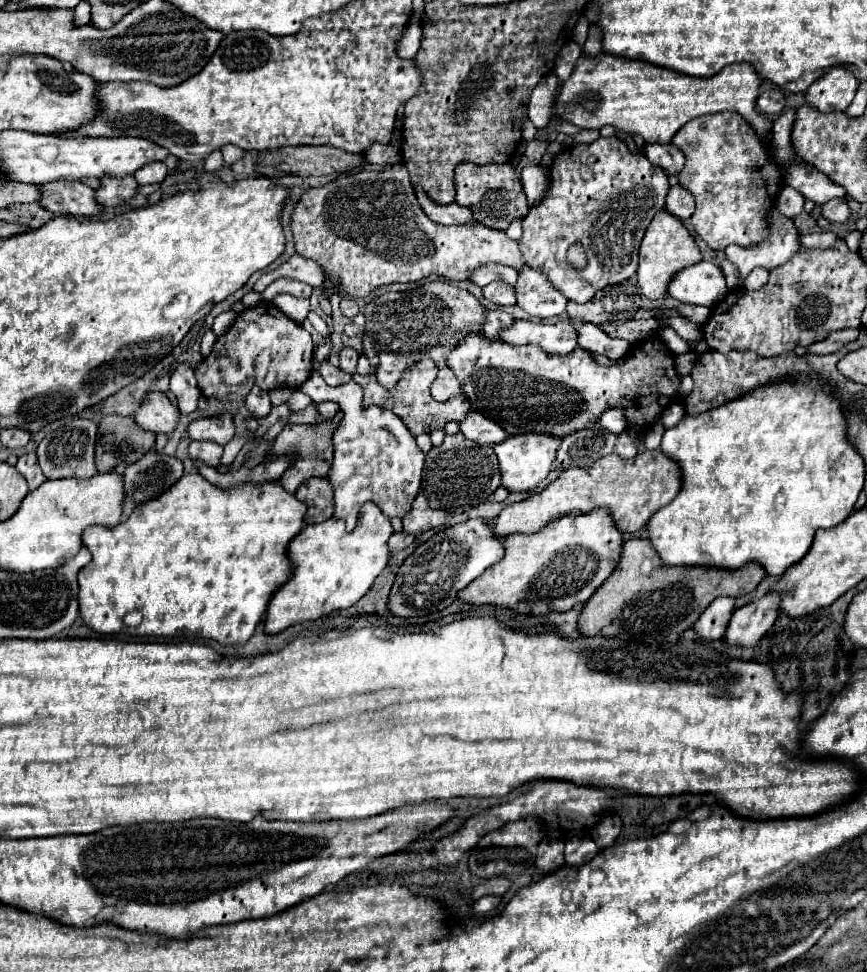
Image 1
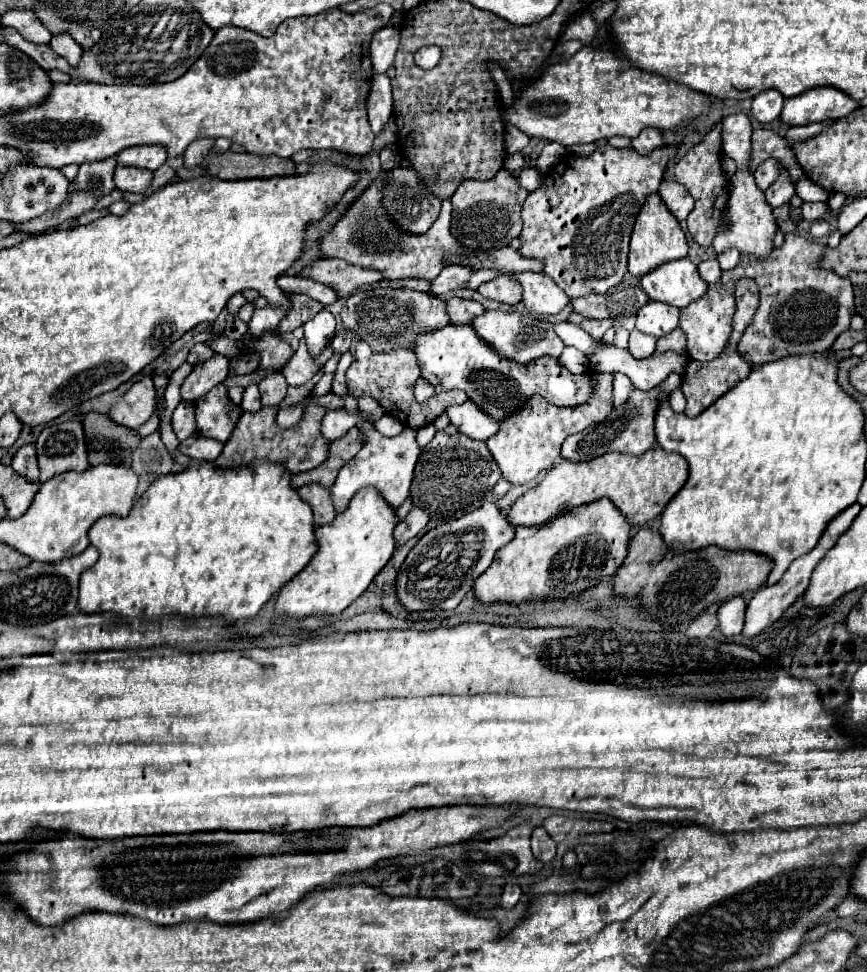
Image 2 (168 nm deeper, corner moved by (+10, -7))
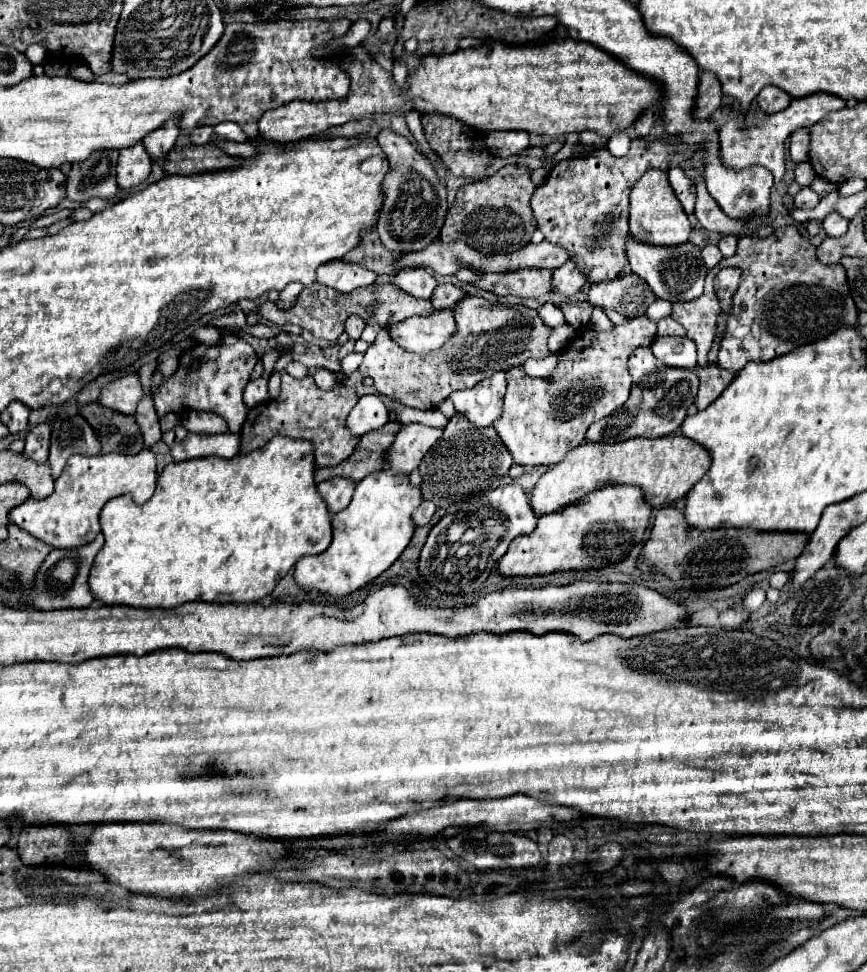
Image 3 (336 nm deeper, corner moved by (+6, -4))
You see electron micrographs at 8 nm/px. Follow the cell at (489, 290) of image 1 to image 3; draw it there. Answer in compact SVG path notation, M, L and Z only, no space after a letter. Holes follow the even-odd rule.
M519 269L511 273L483 273L475 283L477 287L495 295L515 295L537 299L551 287L551 269Z

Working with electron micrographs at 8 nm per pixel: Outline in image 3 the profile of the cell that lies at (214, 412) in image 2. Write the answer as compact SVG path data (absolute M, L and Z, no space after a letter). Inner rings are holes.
M223 331L223 335L225 335L223 345L215 345L215 347L195 345L193 349L181 355L177 373L171 379L167 379L155 393L155 409L159 415L167 411L177 411L177 403L191 403L193 409L211 411L223 417L229 431L239 433L249 411L247 405L243 403L243 389L257 363L257 353L237 335L229 331Z

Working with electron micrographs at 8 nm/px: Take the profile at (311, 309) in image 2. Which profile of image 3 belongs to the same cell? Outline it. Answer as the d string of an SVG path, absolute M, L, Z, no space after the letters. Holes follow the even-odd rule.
M313 283L309 287L305 287L295 303L293 309L289 311L281 311L275 307L275 303L265 301L261 303L261 307L257 311L249 311L247 313L247 325L255 325L259 319L269 319L275 325L299 325L301 329L307 329L315 339L325 339L325 341L335 341L345 331L345 321L351 315L361 317L365 323L377 323L379 327L391 327L397 325L399 321L405 321L407 317L415 317L415 315L431 315L435 309L429 301L411 297L407 293L403 293L401 289L395 289L393 283L375 283L369 287L361 287L355 289L351 293L339 293L335 289L329 289L325 285Z

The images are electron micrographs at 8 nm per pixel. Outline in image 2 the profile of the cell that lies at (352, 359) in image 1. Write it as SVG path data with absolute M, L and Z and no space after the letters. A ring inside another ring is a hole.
M349 330L337 332L337 336L335 336L333 342L331 342L331 348L333 348L335 352L339 352L339 354L345 354L345 352L351 348L351 338L353 338L353 334L351 334Z

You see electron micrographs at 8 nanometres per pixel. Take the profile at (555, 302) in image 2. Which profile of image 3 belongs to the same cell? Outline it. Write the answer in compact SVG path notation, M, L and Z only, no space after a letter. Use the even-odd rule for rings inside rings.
M567 261L559 269L553 271L553 281L551 281L551 293L557 293L561 297L571 297L577 293L583 285L587 283L585 275L577 271L573 261Z

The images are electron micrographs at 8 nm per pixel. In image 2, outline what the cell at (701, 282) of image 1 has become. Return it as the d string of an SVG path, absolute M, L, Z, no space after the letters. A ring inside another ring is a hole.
M683 258L653 268L645 276L641 276L641 286L651 300L683 308L691 304L691 300L703 296L707 282L699 278L697 266L689 258Z

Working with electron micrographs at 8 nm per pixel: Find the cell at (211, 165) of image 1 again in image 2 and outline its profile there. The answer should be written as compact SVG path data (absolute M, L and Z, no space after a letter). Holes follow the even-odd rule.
M199 138L191 142L185 150L185 166L195 168L199 160L203 160L203 156L207 156L207 152L213 148L213 142L215 142L213 138Z

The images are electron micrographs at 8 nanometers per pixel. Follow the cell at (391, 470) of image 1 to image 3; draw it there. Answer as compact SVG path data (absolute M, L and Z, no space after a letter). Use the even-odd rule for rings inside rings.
M421 423L403 425L403 429L395 435L393 445L385 451L383 467L397 475L409 475L413 469L419 467L423 455L439 437L441 429L433 429Z

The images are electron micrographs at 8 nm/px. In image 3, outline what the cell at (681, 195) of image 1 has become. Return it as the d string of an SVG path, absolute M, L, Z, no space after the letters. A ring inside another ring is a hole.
M671 167L667 171L667 175L669 175L669 183L671 183L677 199L681 201L681 207L685 209L687 215L691 215L695 209L695 185L693 185L693 181L683 173L681 167Z

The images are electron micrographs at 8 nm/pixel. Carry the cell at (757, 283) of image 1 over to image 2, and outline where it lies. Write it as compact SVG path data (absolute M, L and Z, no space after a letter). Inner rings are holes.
M729 248L723 254L717 254L717 260L719 260L721 270L731 270L739 262L739 252L735 248Z

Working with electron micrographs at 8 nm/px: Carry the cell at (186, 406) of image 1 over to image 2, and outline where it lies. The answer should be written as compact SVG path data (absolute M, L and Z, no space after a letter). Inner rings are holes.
M175 410L173 412L173 430L179 440L191 438L197 432L195 412L193 410Z

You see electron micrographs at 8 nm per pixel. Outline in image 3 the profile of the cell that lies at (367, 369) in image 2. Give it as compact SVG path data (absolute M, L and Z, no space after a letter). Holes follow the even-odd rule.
M467 297L455 305L453 313L457 321L455 339L435 355L419 357L403 351L403 347L391 341L387 329L381 329L365 351L363 363L357 371L361 377L371 377L381 395L397 399L407 407L429 411L453 391L475 387L493 373L521 365L525 359L545 359L549 355L549 337L553 329L543 323L537 309L525 305L491 305L481 297Z

